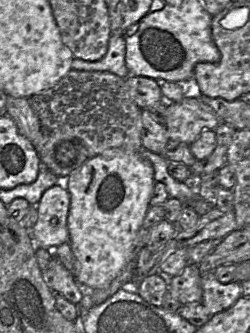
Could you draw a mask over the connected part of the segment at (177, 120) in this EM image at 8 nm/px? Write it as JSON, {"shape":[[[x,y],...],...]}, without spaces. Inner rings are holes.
{"shape":[[[195,97],[170,103],[164,113],[169,139],[186,144],[191,144],[203,130],[215,130],[221,123],[214,110]]]}

